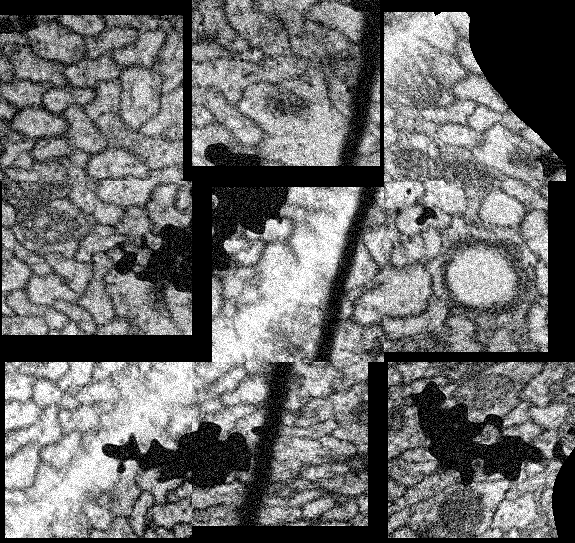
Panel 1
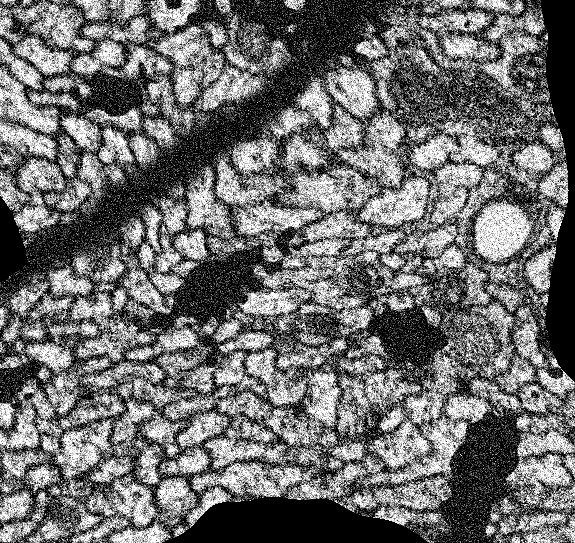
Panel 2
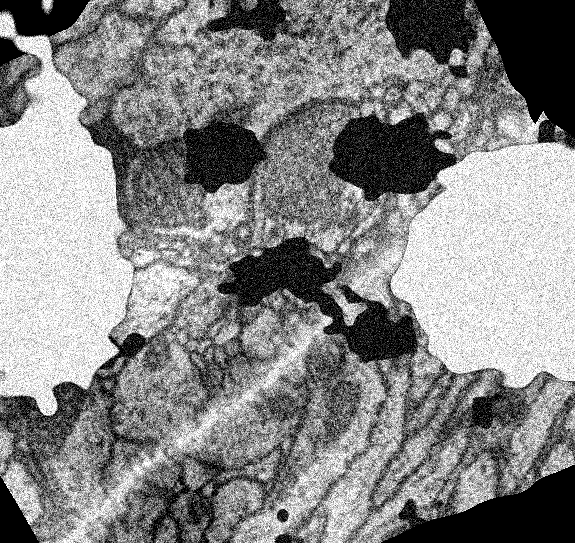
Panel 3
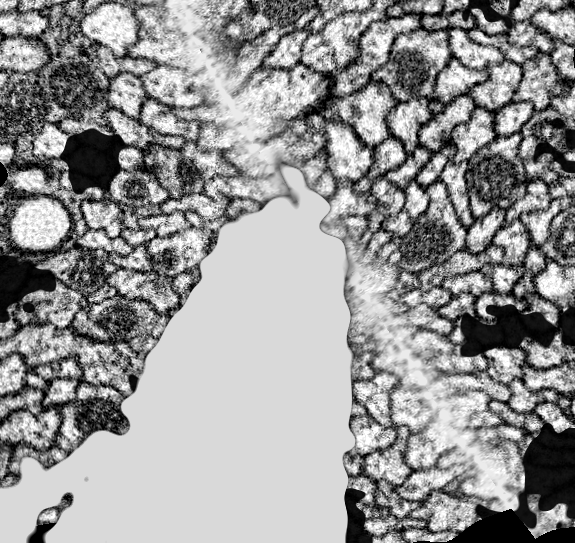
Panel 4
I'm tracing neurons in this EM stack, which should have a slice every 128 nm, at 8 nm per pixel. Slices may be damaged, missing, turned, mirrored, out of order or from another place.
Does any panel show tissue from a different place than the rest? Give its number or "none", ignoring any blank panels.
3

